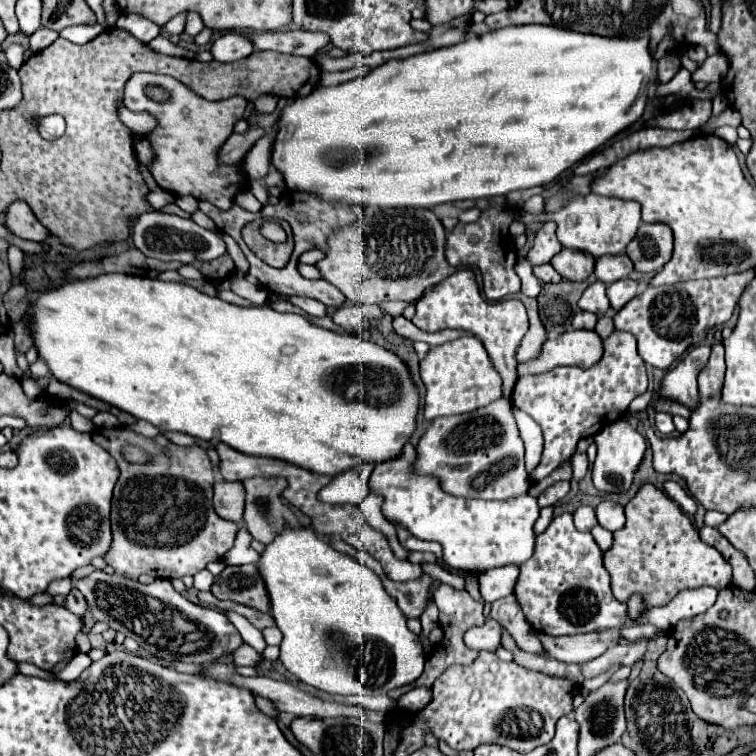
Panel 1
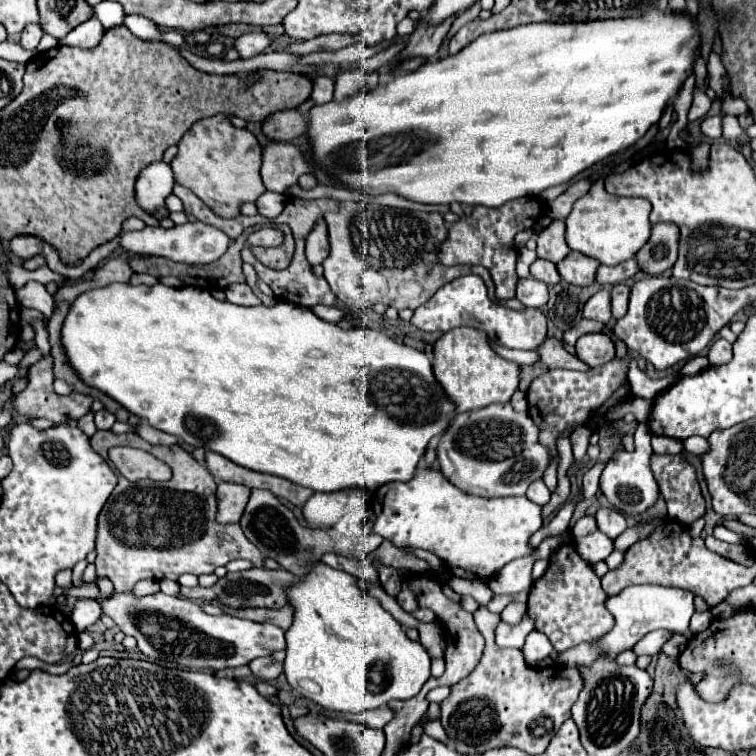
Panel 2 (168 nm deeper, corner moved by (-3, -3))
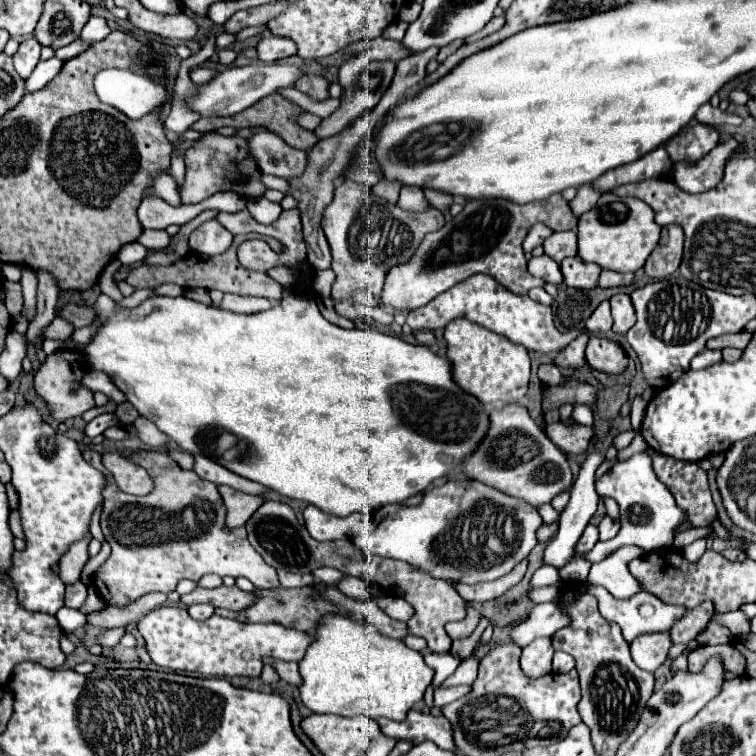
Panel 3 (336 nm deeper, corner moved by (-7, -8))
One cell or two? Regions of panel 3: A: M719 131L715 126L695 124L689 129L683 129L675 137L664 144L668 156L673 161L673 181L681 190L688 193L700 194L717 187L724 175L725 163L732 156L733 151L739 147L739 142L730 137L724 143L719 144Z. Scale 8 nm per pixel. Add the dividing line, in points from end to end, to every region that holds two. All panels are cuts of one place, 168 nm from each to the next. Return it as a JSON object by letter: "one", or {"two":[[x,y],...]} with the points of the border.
{"A":{"two":[[718,144],[694,161],[673,162]]}}

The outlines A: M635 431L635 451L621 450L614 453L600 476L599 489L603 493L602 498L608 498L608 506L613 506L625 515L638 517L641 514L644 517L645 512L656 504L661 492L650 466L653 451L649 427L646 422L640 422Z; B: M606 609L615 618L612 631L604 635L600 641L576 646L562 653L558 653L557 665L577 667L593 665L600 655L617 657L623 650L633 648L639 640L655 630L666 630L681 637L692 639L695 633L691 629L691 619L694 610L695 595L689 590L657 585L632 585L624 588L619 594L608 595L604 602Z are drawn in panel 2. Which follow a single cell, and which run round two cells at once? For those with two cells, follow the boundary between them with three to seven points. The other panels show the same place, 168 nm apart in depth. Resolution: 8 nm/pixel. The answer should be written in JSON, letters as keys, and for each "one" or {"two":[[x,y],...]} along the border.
{"A":"one","B":"one"}

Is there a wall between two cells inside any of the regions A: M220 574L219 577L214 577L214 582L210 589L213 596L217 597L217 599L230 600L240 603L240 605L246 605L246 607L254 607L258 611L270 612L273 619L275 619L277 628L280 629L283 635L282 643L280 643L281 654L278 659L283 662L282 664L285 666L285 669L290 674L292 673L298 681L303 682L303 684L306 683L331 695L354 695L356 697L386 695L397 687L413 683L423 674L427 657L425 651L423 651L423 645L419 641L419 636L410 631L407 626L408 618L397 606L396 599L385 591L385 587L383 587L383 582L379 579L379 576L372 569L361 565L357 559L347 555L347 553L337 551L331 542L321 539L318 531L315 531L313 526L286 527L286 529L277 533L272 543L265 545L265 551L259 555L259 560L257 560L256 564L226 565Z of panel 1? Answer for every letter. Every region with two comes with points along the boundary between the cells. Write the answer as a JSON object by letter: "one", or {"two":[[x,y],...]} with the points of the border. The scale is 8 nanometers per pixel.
{"A":{"two":[[256,564],[269,599],[270,611]]}}

